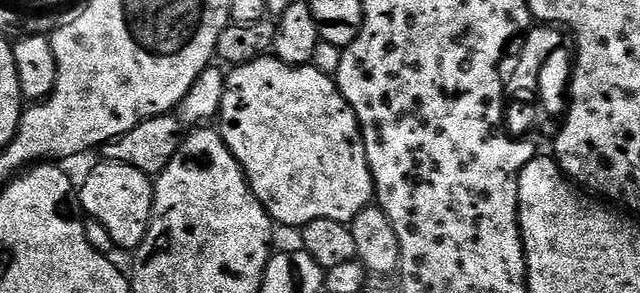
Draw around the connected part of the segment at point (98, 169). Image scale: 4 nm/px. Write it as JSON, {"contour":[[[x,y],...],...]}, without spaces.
{"contour":[[[100,161],[89,171],[85,184],[79,187],[79,207],[86,216],[99,225],[104,225],[111,233],[114,248],[136,252],[149,232],[149,222],[153,220],[154,180],[131,165],[112,161]]]}

